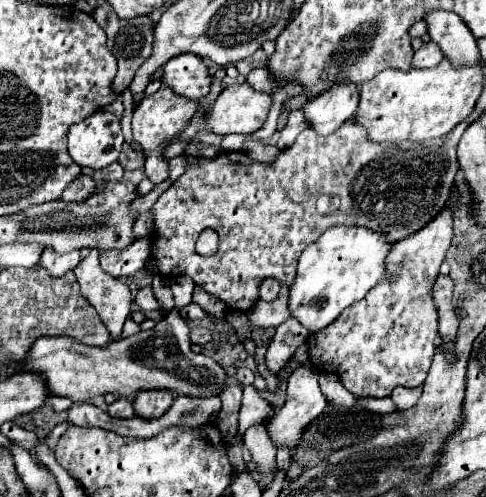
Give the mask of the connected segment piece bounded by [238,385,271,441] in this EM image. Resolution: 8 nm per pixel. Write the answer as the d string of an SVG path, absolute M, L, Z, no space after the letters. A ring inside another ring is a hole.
M253 385L243 387L243 405L241 405L238 424L240 440L243 441L243 435L247 427L265 423L269 415L271 415L271 403L265 401Z

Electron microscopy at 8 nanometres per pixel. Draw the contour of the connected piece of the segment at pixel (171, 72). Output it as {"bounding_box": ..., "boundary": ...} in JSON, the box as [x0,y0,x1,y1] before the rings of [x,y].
{"bounding_box":[161,53,211,101],"boundary":[[[183,53],[181,57],[173,57],[161,67],[161,85],[169,87],[173,93],[197,101],[199,97],[209,93],[211,77],[207,73],[207,65],[201,57],[193,53]]]}

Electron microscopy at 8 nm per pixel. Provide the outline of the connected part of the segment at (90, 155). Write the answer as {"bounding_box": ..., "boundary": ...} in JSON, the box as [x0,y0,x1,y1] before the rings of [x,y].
{"bounding_box":[69,111,125,169],"boundary":[[[95,111],[85,121],[69,127],[69,155],[81,167],[103,169],[119,159],[125,139],[119,117]]]}

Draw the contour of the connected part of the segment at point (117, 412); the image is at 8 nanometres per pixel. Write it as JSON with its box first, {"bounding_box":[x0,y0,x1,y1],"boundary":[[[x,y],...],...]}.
{"bounding_box":[107,397,133,417],"boundary":[[[119,397],[109,405],[107,413],[113,417],[133,417],[133,403],[127,397]]]}

